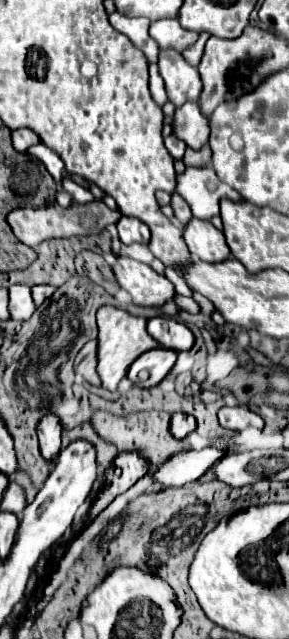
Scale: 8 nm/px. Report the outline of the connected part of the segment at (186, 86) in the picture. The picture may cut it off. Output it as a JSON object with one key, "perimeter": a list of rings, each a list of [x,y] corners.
{"perimeter":[[[174,49],[160,51],[158,71],[166,83],[168,99],[180,107],[186,101],[198,101],[202,93],[202,81],[196,67],[192,67],[182,53]]]}

